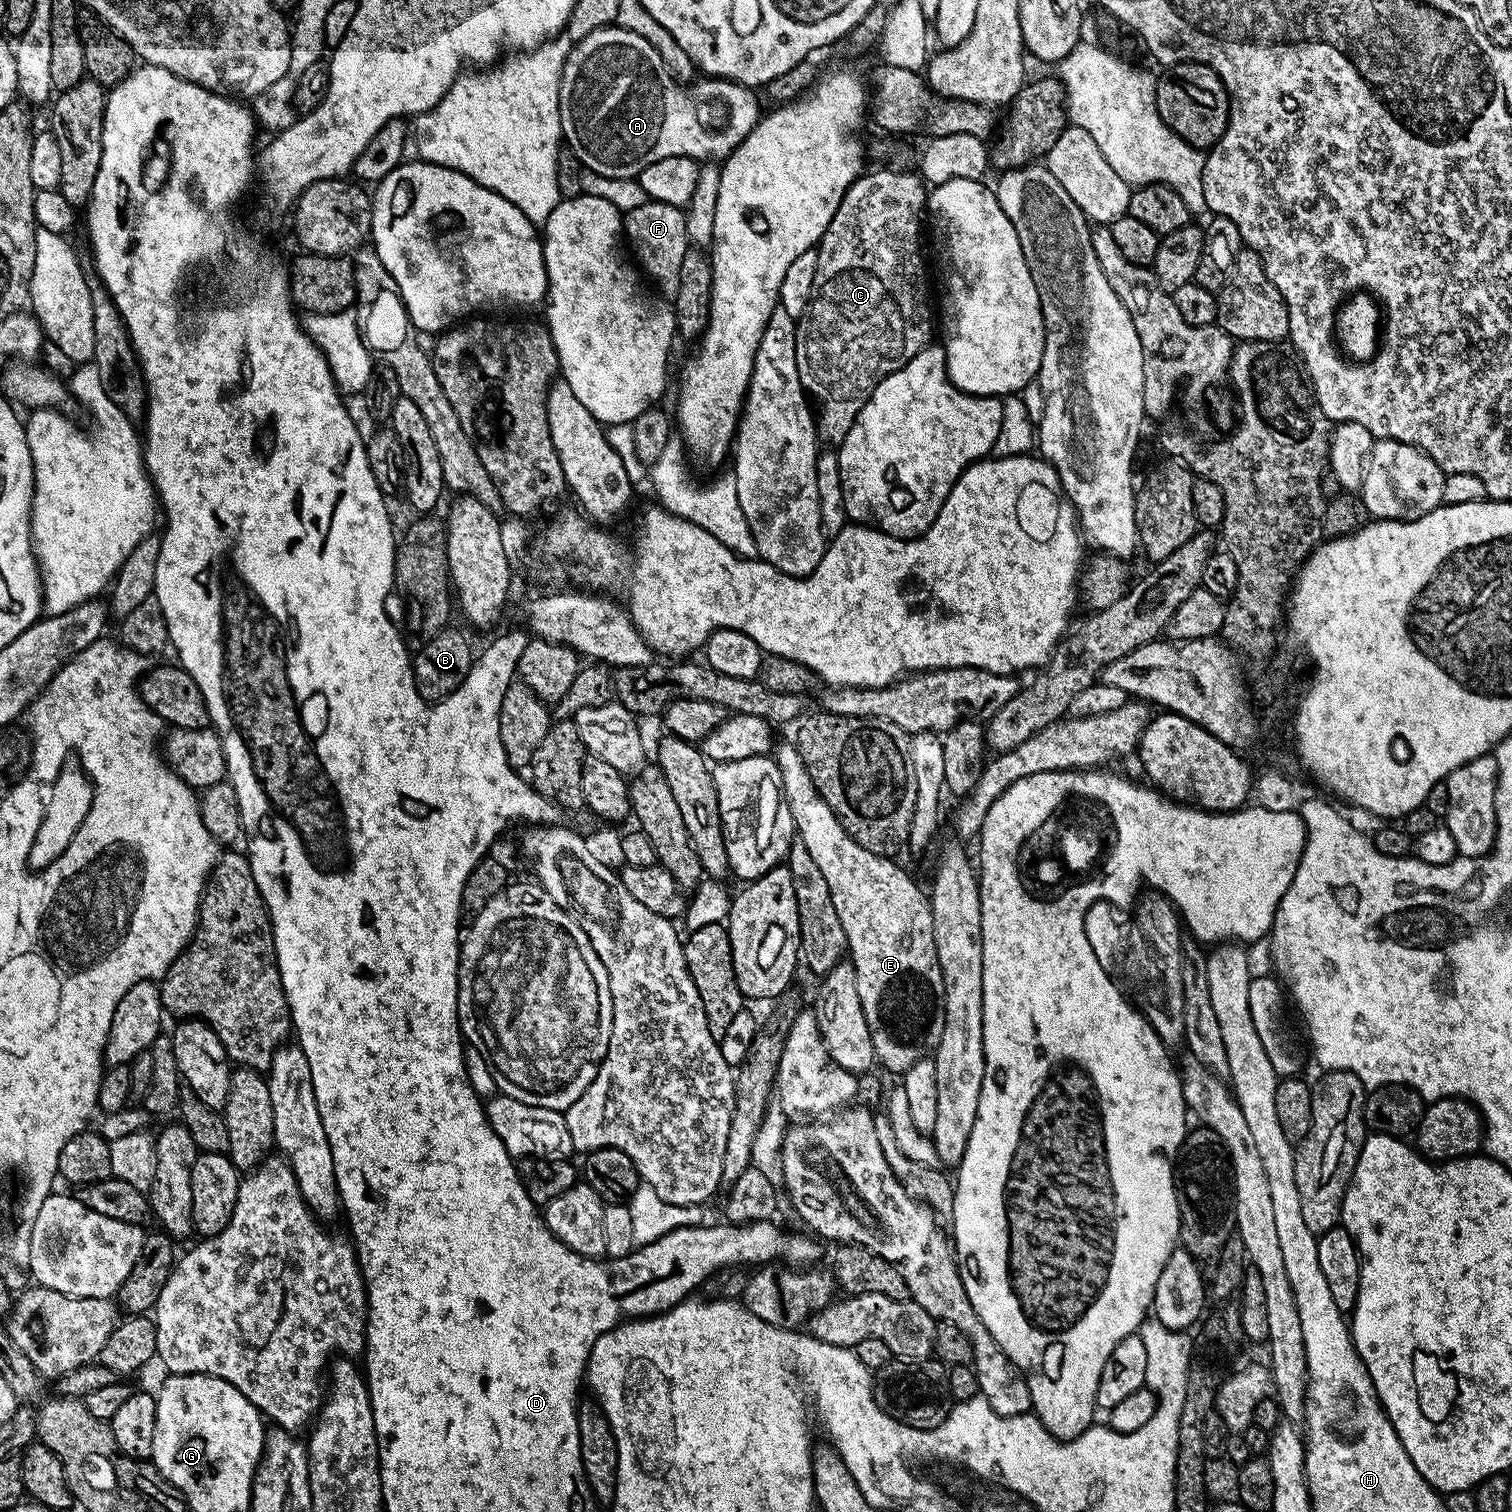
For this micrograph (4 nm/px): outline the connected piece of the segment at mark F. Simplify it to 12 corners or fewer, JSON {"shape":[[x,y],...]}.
{"shape":[[648,199],[623,213],[643,275],[676,296],[690,248],[685,209]]}

